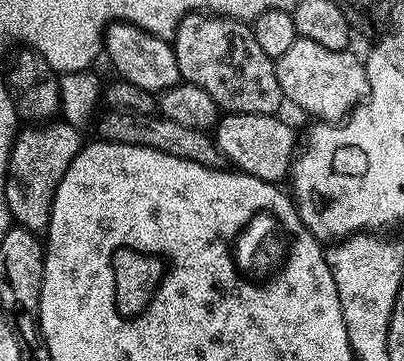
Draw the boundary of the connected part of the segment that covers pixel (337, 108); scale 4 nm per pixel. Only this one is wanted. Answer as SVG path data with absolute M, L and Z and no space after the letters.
M298 38L283 56L275 60L279 88L286 103L294 102L301 110L306 110L313 120L325 124L337 124L348 119L355 107L369 96L369 77L365 63L349 50L331 52L312 40Z

